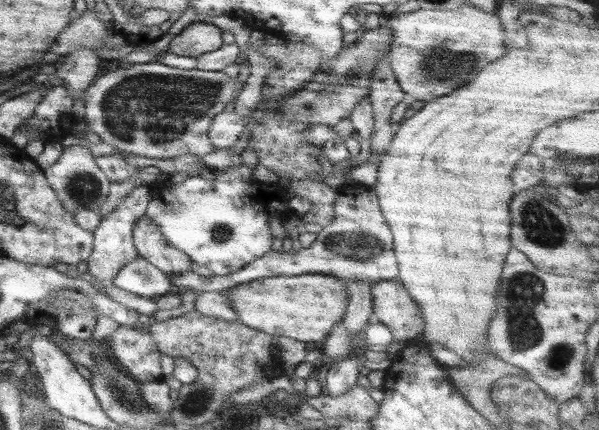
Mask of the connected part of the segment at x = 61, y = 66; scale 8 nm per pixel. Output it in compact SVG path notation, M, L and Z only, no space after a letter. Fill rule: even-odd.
M79 48L53 61L53 75L62 79L62 86L72 101L84 97L85 90L97 75L100 57L91 50Z

